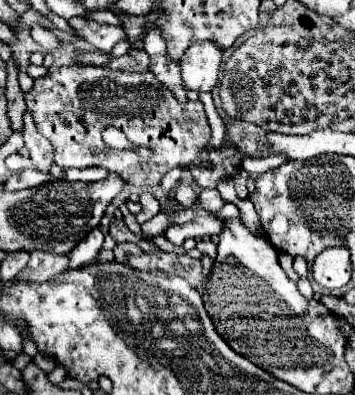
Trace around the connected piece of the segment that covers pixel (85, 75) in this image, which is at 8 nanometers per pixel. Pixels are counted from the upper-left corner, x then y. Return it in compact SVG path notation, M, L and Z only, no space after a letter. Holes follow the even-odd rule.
M62 66L42 78L26 94L26 104L34 114L38 130L54 146L54 162L62 168L102 166L118 172L130 186L158 186L162 176L176 166L190 168L194 182L204 188L216 188L220 180L230 180L240 174L244 154L234 146L228 132L222 146L208 148L212 130L206 120L200 100L180 102L160 80L150 72L110 70L102 66ZM114 126L126 134L132 146L150 146L154 158L142 162L142 168L132 168L132 150L108 148L102 140L104 128ZM234 148L234 156L222 156L220 150ZM208 150L210 168L202 166L202 152Z

